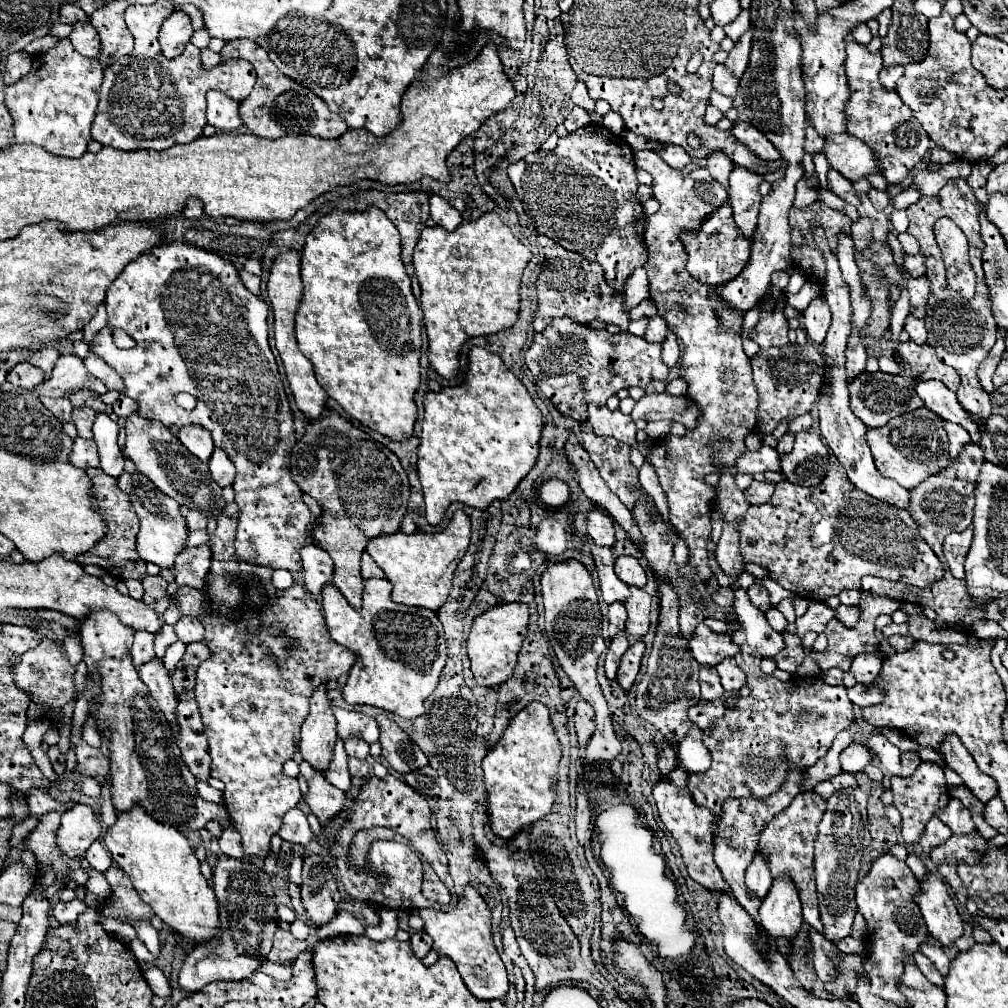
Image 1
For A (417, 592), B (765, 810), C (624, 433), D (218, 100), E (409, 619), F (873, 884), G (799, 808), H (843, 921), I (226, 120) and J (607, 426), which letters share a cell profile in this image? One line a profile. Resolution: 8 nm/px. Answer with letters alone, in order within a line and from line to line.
A
B
C J
D I
E
F
G
H

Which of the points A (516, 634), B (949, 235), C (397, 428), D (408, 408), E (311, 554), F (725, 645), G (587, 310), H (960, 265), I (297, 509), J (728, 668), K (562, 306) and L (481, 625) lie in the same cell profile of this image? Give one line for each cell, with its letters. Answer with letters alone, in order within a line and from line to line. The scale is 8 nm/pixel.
A L
B H
C D
E
F
G K
I
J

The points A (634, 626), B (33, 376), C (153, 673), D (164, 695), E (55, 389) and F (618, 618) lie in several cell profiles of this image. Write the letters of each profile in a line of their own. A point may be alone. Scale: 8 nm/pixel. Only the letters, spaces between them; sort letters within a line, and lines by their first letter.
A
B
C D
E
F

